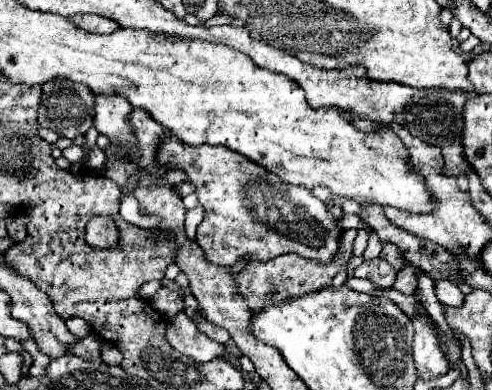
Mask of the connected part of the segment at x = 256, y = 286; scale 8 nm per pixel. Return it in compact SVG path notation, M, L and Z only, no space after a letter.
M344 230L340 234L338 252L336 252L336 258L330 264L322 264L322 262L316 262L316 260L306 260L306 258L294 256L294 254L282 254L282 256L276 256L268 262L254 260L236 276L238 286L240 286L240 294L246 296L250 310L258 312L268 298L272 302L278 302L278 300L284 300L284 298L290 298L290 296L300 296L300 294L306 294L306 292L322 290L322 288L332 284L332 278L340 270L348 268L348 262L352 258L354 238L356 238L356 230Z

